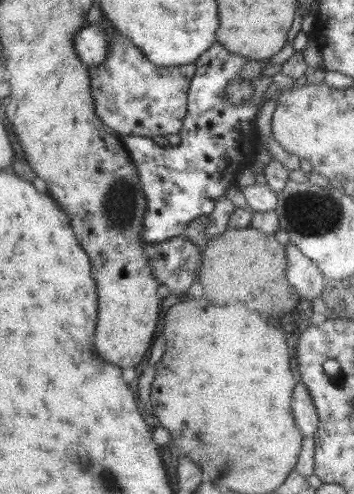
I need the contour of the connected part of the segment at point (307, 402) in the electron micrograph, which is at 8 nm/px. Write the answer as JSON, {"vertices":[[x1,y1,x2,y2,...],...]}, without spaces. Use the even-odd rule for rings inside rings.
{"vertices":[[297,383,291,398,293,398,291,400,291,414,293,414,297,430,301,433,302,438,312,438,319,421,315,407,303,383]]}

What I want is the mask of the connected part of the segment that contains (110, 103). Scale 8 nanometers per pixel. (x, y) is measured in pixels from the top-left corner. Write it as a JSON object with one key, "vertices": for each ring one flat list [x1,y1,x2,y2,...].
{"vertices":[[110,32,108,51,98,67,88,67,89,92,93,112,117,136,154,136,178,134,186,113,187,79,182,68,155,66,126,36]]}

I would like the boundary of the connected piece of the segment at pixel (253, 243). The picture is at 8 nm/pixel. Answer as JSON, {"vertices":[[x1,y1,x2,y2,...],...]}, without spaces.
{"vertices":[[250,226,245,229,226,229,223,234,209,238,207,246,201,249,198,267,197,282,201,285,202,290,205,290,205,298,213,302,215,308,227,308,227,304,239,304,239,308,247,308,247,312,255,312,255,316,259,316,254,304,250,305,241,301,229,302,229,300,257,300,259,298,261,308,265,310,269,308,273,310,273,314,281,316,281,314,287,314,297,304,299,296,287,284,284,246,279,244,271,233,266,234]]}

